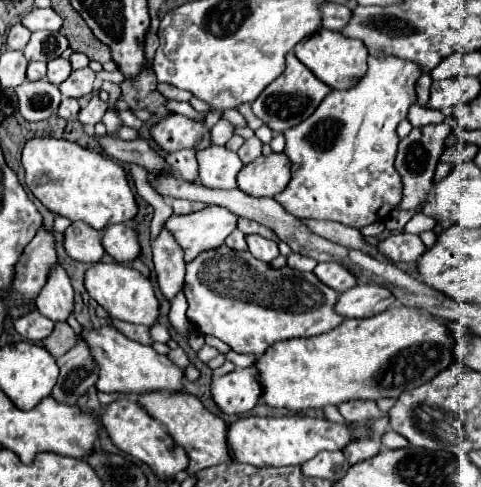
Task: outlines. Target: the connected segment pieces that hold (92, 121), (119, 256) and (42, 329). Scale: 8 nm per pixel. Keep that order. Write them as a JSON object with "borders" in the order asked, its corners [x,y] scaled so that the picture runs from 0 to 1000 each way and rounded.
{"borders":[[[[193,197],[164,230],[164,251],[177,255],[177,259],[198,259],[202,251],[210,251],[214,234],[222,226],[222,209],[206,205],[202,197]]],[[[231,460],[222,472],[214,468],[214,509],[227,526],[235,526],[243,538],[272,538],[289,526],[289,497],[277,468],[260,460]]],[[[81,637],[60,641],[56,649],[40,649],[27,657],[31,678],[64,702],[85,702],[89,694],[98,694],[110,682],[110,661],[98,657],[98,649],[89,649]]]]}

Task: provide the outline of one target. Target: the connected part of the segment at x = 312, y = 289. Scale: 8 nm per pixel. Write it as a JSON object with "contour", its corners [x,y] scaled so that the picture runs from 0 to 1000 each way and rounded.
{"contour":[[[468,501],[430,517],[418,517],[405,526],[405,534],[389,538],[389,563],[385,563],[385,587],[380,587],[385,612],[389,612],[389,657],[405,665],[410,682],[439,686],[455,698],[464,698],[480,719],[501,727],[547,727],[568,702],[601,698],[601,694],[638,694],[638,690],[663,690],[696,669],[705,669],[717,653],[696,641],[696,620],[705,604],[659,575],[651,559],[626,559],[605,546],[588,550],[563,550],[555,538],[534,534],[522,526],[518,513],[489,517],[484,509],[472,509]]]}

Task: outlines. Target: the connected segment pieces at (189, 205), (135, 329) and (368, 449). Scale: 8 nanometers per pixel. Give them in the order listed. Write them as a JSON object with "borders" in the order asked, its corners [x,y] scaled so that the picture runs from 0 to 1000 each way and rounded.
{"borders":[[[[356,411],[356,423],[360,423],[360,435],[364,439],[397,439],[397,435],[410,435],[418,431],[426,419],[422,415],[401,415],[401,411]]],[[[231,657],[231,665],[256,682],[264,694],[272,698],[285,698],[289,706],[314,706],[314,690],[310,690],[310,674],[306,669],[281,669],[281,665],[264,665],[264,661],[252,661],[252,657]]],[[[755,899],[755,903],[734,903],[730,912],[721,912],[721,920],[713,920],[709,928],[717,932],[717,945],[726,953],[742,953],[751,945],[763,945],[780,932],[788,932],[792,924],[792,908],[775,903],[775,899]]]]}

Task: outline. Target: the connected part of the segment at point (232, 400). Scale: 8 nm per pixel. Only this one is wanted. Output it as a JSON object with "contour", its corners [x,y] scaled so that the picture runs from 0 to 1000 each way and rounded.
{"contour":[[[489,756],[480,768],[439,784],[439,817],[464,850],[518,846],[543,817],[530,756]]]}

